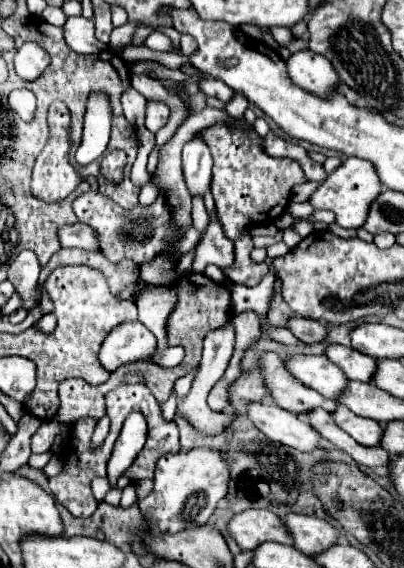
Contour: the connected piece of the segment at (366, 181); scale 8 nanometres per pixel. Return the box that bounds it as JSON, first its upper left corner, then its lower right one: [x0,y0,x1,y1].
[310,158,382,228]

